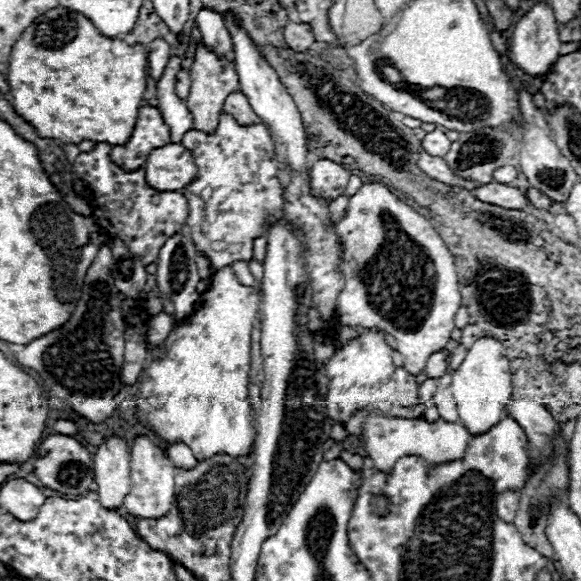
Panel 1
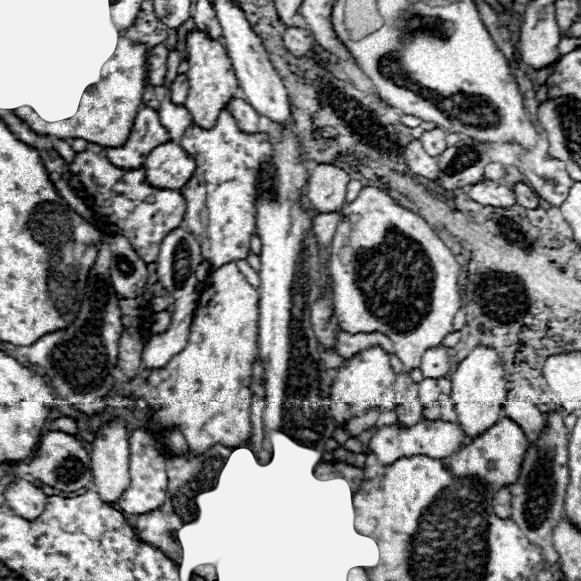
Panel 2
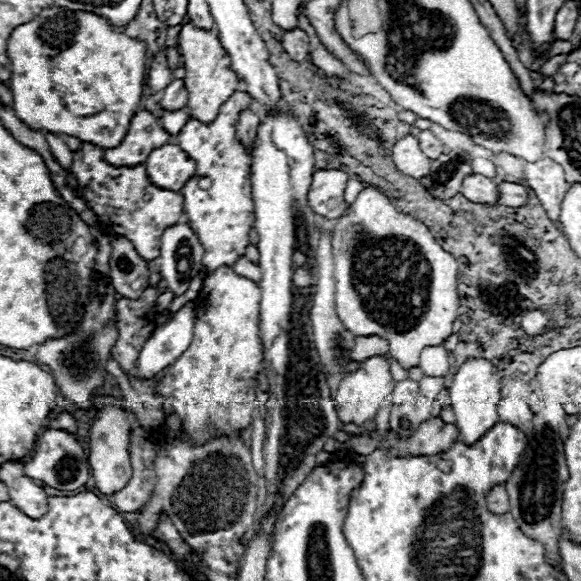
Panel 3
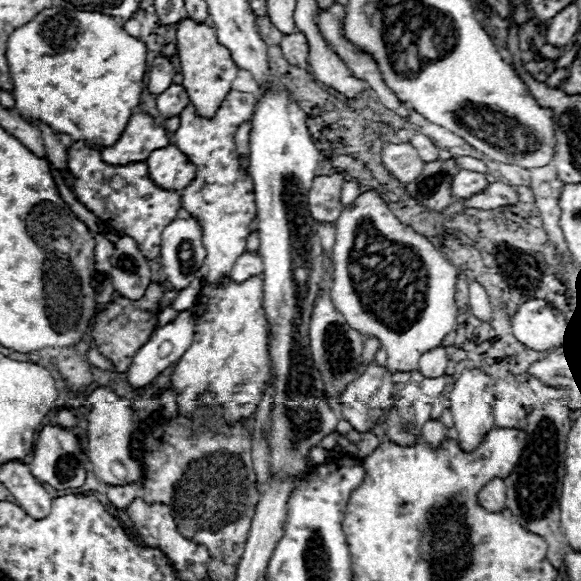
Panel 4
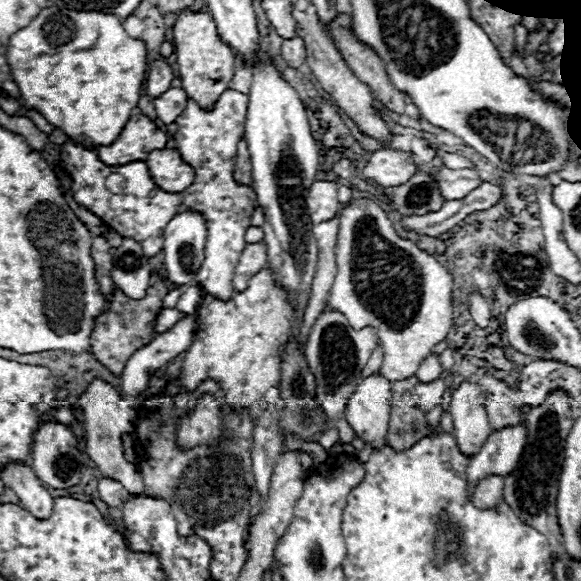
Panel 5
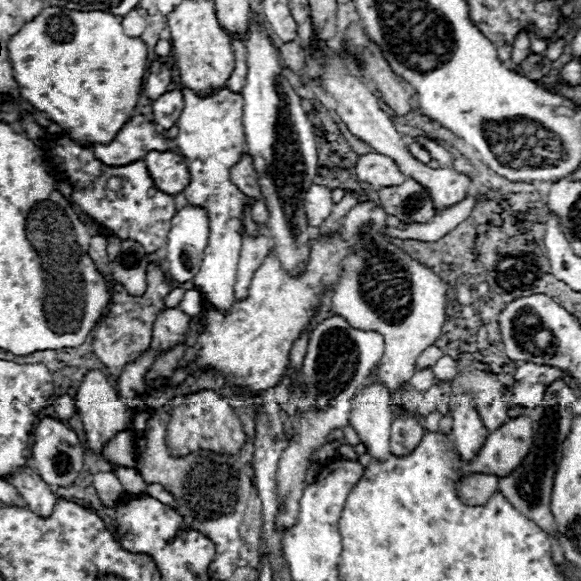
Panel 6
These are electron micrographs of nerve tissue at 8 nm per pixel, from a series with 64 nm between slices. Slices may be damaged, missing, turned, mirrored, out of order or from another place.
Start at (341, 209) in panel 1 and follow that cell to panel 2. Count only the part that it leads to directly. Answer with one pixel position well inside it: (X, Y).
(326, 226)

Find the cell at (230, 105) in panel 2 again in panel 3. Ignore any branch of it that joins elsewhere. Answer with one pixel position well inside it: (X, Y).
(247, 129)

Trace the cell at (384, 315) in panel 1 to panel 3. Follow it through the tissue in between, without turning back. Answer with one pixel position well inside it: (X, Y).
(393, 279)

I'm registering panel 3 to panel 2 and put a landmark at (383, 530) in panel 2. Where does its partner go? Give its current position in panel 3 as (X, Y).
(383, 530)

